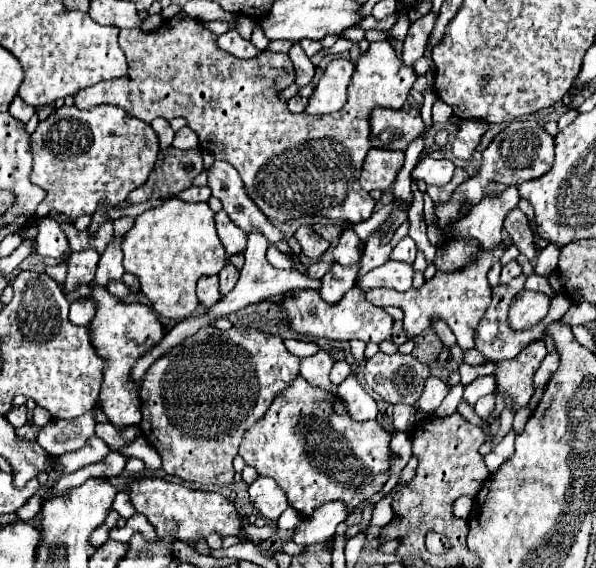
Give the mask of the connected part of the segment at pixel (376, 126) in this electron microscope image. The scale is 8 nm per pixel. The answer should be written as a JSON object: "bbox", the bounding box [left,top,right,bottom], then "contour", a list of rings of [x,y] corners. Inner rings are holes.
{"bbox":[369,109,423,149],"contour":[[[375,109],[369,115],[371,147],[375,149],[405,149],[421,131],[423,121],[417,109]]]}

